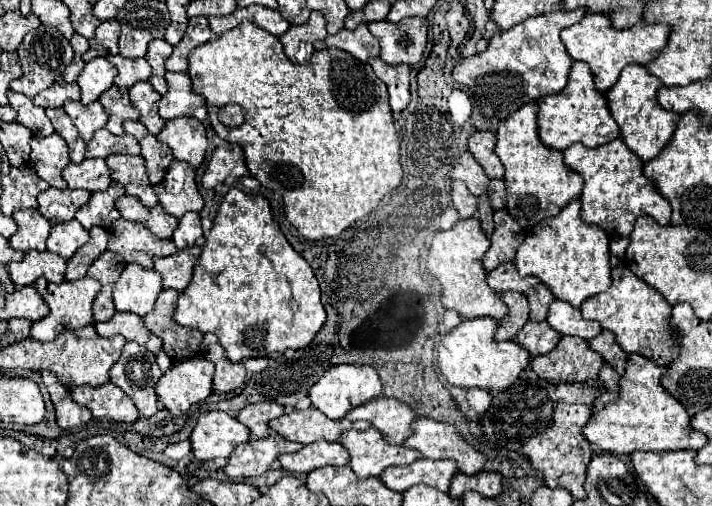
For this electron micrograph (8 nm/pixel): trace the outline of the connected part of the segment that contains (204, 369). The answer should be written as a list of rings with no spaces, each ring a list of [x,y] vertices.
[[[191,357],[175,363],[157,383],[157,395],[173,417],[181,417],[191,405],[203,401],[213,391],[213,363]]]

